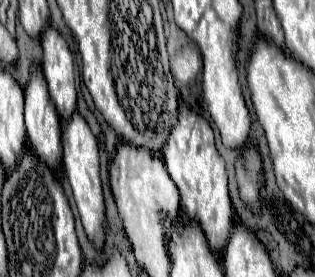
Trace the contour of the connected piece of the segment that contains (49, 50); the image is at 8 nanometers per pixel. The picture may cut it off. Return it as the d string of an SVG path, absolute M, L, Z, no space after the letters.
M51 25L41 35L43 45L43 75L47 79L49 95L57 107L61 121L69 121L77 107L77 91L75 91L75 71L73 71L73 55L67 41L59 35Z

